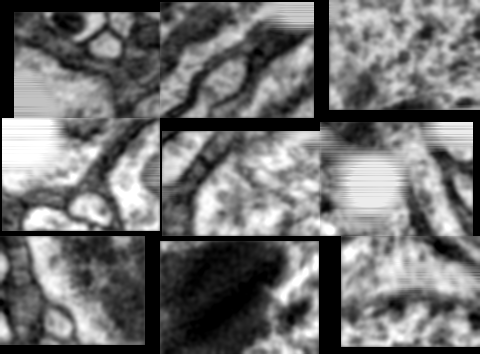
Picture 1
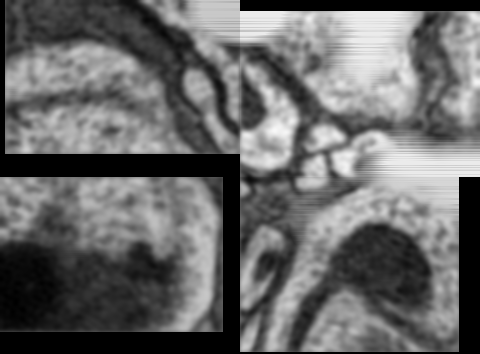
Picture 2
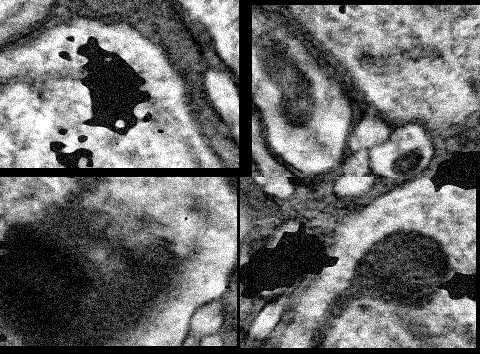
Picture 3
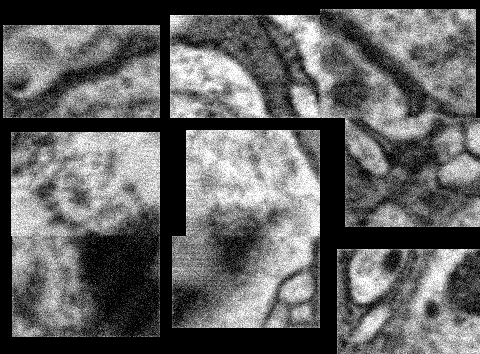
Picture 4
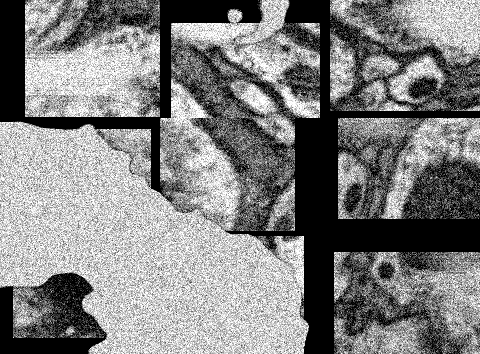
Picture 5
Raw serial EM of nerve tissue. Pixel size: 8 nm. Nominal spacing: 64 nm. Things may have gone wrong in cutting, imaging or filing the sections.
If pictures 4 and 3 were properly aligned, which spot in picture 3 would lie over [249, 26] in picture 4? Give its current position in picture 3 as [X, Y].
[161, 8]

